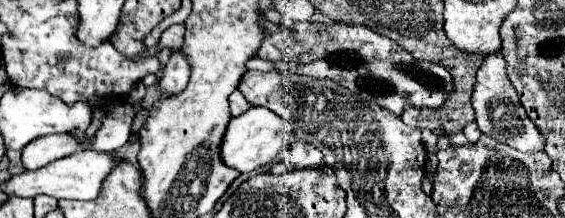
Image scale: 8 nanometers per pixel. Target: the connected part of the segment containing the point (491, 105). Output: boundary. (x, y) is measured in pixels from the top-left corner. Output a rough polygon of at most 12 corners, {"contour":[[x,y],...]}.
{"contour":[[501,52],[485,56],[471,96],[475,122],[519,152],[543,150]]}

